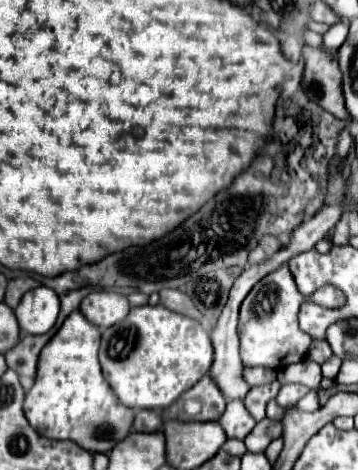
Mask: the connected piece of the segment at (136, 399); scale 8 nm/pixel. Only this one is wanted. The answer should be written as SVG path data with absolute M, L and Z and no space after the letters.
M164 306L130 308L128 316L106 328L100 342L100 366L118 400L128 408L162 410L174 404L182 392L190 390L212 364L212 344L208 330L196 320L172 312Z

